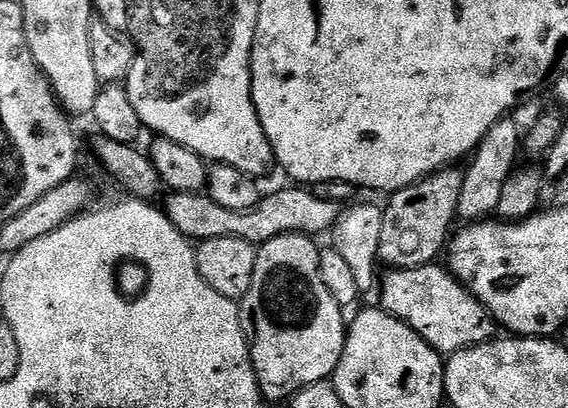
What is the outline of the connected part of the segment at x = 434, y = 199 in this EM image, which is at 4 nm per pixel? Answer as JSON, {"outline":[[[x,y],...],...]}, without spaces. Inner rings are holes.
{"outline":[[[444,168],[415,182],[409,188],[401,188],[390,195],[387,206],[382,207],[381,244],[379,262],[387,268],[408,270],[418,266],[430,266],[444,253],[459,213],[459,200],[463,170]]]}

